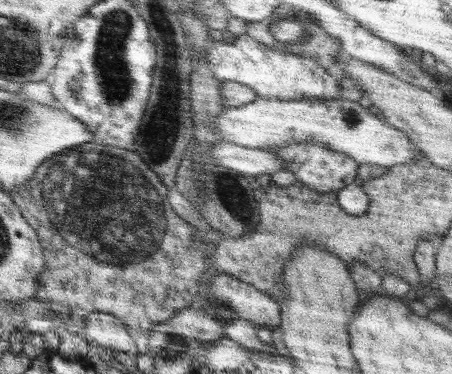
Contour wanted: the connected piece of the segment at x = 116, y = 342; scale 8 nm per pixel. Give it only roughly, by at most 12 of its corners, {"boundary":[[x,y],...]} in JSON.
{"boundary":[[111,313],[89,314],[80,332],[102,347],[139,355],[127,327]]}

